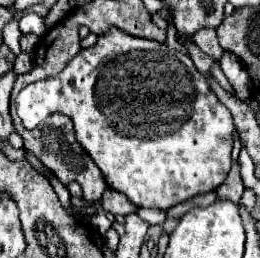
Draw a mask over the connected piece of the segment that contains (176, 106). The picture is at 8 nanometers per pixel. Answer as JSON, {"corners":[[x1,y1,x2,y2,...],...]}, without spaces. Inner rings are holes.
{"corners":[[108,28,108,32,98,36,98,42,92,48,84,48,80,50,68,64,66,68,54,76,54,78,44,78,44,80,36,80,32,84,28,84,26,88,20,90,20,94,16,96,16,112,24,124,24,128,32,130,36,128,42,120,46,120,48,116,60,112,64,116,68,116,74,122,74,132,76,132,76,140,78,144,88,152,88,156,94,160,94,164,100,168,106,184,122,194,126,194,130,198,132,204,136,204,138,208,158,208,158,210,168,210,196,194,204,194,204,192,212,192,216,190,228,176,232,160,232,146,234,146,234,122,232,122,232,114,230,110,220,104,220,100,216,98,216,94,210,90,208,82,204,76,200,76,200,72,196,72,196,66,192,64,190,56,168,48,166,44,154,42,154,40,146,40,146,38,136,38,128,32,122,32,120,28]]}

